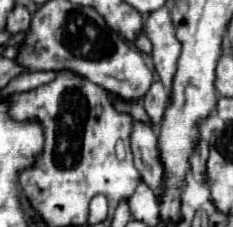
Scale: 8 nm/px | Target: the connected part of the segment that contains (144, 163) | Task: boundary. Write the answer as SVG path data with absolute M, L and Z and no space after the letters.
M135 122L133 136L131 136L131 148L133 148L135 166L141 174L141 180L157 196L157 192L161 192L161 160L157 160L157 136L155 136L155 132L149 126Z

